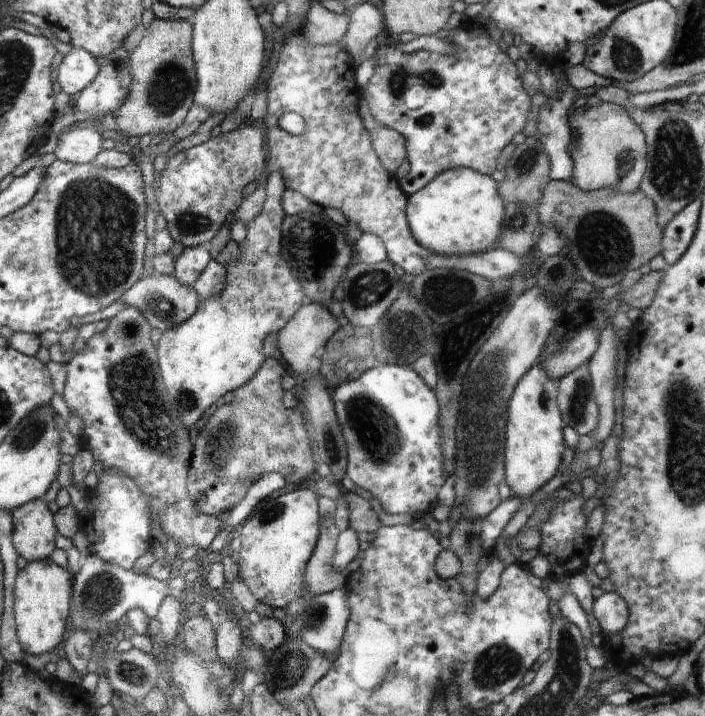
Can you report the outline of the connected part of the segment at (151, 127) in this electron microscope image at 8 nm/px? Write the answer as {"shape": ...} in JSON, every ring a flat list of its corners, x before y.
{"shape":[[154,18,140,44,130,50,132,85,127,100,113,113,118,132,124,140,144,135,154,139,167,138,174,132,190,110,197,90,197,71,191,46,194,29,188,21]]}

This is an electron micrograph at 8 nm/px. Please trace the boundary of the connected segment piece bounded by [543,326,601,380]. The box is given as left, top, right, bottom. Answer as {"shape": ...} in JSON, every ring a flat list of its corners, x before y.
{"shape":[[578,327,577,335,568,341,557,355,552,355,543,363,549,376,558,380,579,366,587,364,598,348,600,333,601,328]]}

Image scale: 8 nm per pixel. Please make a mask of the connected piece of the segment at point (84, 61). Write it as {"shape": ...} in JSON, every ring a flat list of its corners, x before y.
{"shape":[[72,48,62,59,54,76,59,90,69,96,84,91,98,73,98,62,91,53,82,48]]}

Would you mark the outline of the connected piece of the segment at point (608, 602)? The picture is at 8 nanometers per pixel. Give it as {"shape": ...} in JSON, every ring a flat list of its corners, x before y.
{"shape":[[603,592,594,599,593,614,603,632,606,634,618,634,628,624,628,608,620,594]]}

